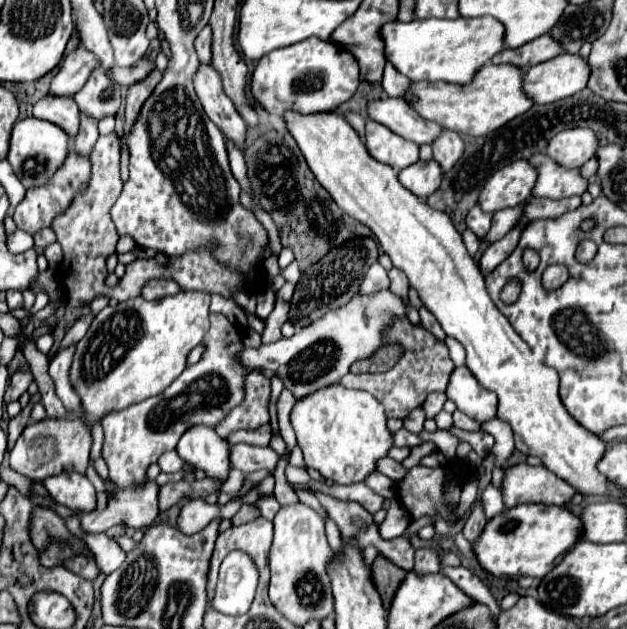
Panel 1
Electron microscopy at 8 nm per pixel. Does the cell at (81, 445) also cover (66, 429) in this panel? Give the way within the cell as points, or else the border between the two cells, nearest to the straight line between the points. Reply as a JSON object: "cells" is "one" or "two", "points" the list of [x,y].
{"cells":"one","points":[[67,450]]}

